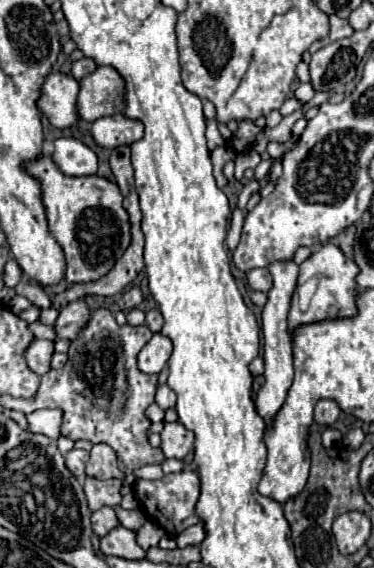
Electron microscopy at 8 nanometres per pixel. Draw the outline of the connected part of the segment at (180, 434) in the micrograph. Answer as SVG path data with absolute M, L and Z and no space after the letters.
M165 423L165 429L161 431L161 451L165 457L185 459L193 449L193 441L193 431L185 429L181 423Z

